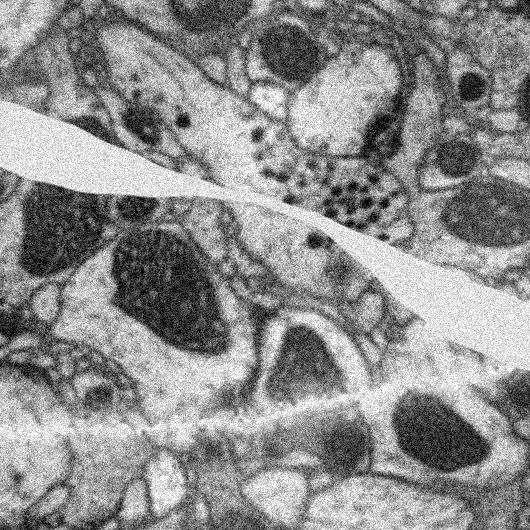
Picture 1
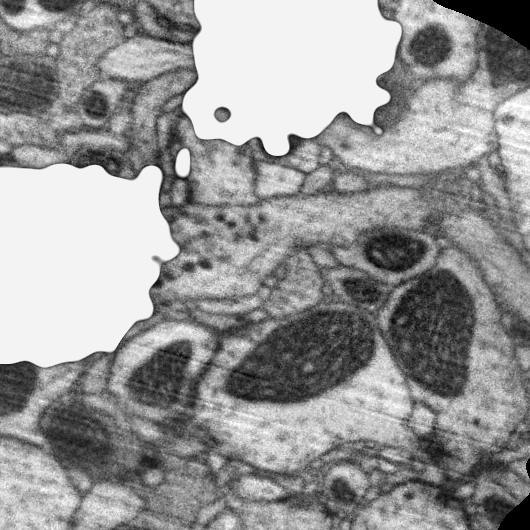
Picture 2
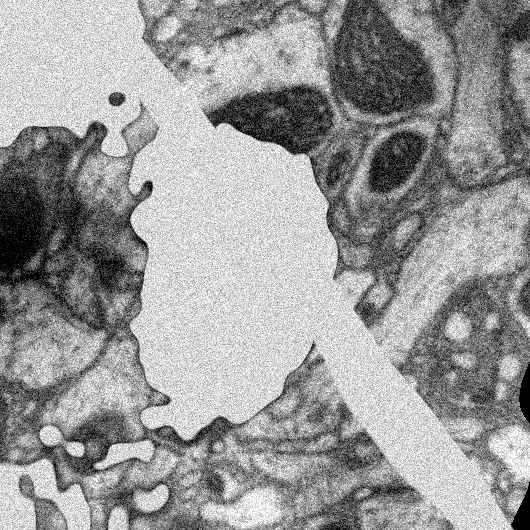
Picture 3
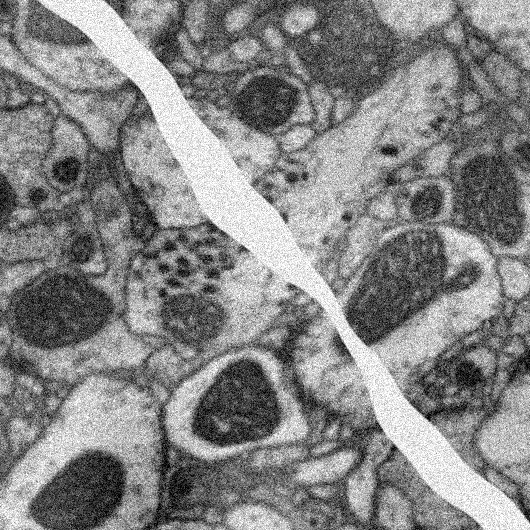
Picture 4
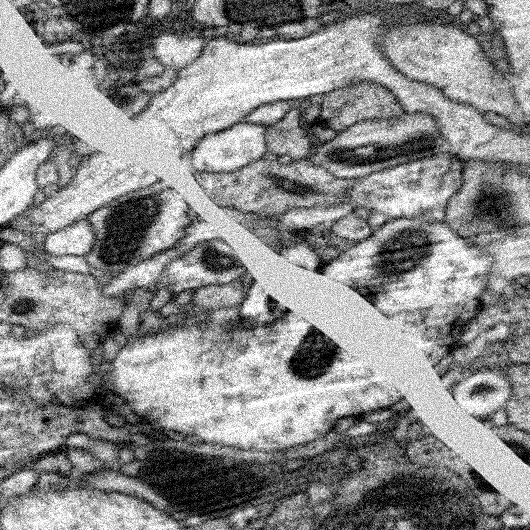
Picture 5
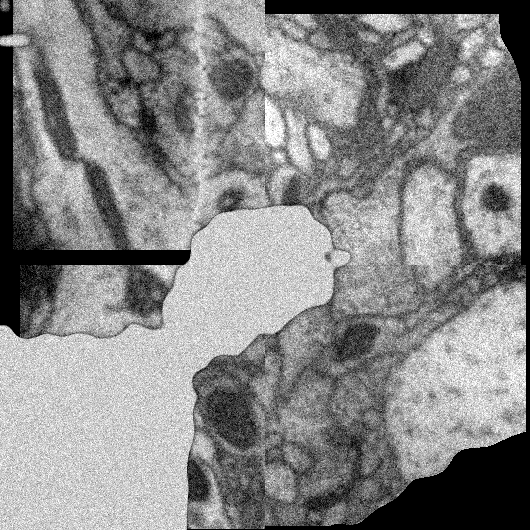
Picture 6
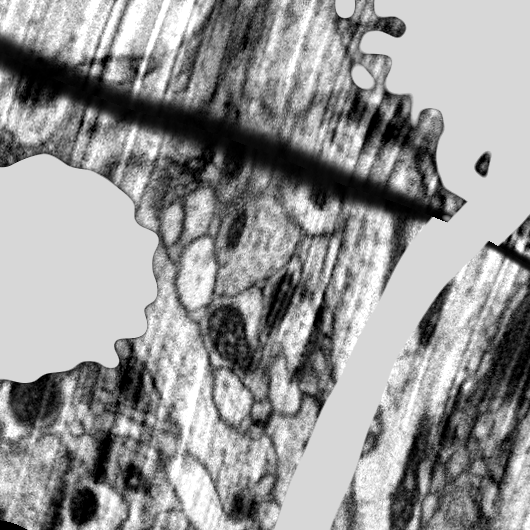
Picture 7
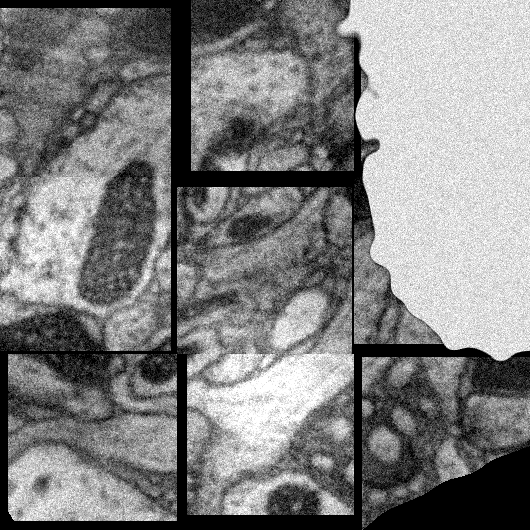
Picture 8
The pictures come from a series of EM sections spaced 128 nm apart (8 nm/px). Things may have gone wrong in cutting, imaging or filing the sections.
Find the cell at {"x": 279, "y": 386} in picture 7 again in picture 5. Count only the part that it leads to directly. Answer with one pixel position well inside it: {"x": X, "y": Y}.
{"x": 143, "y": 275}

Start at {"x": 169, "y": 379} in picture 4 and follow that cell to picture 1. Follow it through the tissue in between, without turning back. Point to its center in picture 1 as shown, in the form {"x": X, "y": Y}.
{"x": 365, "y": 316}

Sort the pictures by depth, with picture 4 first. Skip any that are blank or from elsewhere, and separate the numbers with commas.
4, 1, 2, 3, 8, 5, 7, 6

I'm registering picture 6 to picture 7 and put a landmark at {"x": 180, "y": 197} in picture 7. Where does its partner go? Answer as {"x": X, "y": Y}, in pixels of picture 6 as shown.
{"x": 332, "y": 176}

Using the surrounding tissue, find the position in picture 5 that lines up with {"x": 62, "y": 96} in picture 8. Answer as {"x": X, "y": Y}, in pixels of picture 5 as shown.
{"x": 351, "y": 456}

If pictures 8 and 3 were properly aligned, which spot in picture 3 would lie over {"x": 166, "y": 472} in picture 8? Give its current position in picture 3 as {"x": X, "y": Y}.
{"x": 508, "y": 154}

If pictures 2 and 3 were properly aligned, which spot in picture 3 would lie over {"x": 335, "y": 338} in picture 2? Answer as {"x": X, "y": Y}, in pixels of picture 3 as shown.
{"x": 300, "y": 123}

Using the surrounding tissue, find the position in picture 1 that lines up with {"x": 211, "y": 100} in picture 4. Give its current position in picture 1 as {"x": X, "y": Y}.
{"x": 341, "y": 43}

